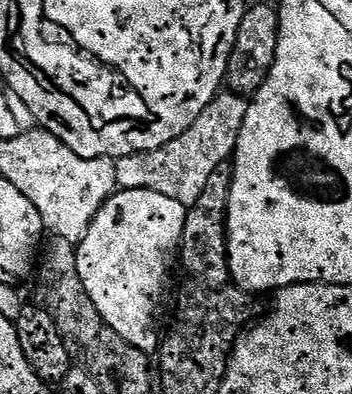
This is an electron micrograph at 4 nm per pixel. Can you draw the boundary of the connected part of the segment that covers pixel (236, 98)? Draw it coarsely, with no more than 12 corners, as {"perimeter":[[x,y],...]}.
{"perimeter":[[220,91],[184,134],[122,157],[122,189],[193,208],[232,159],[248,101]]}

